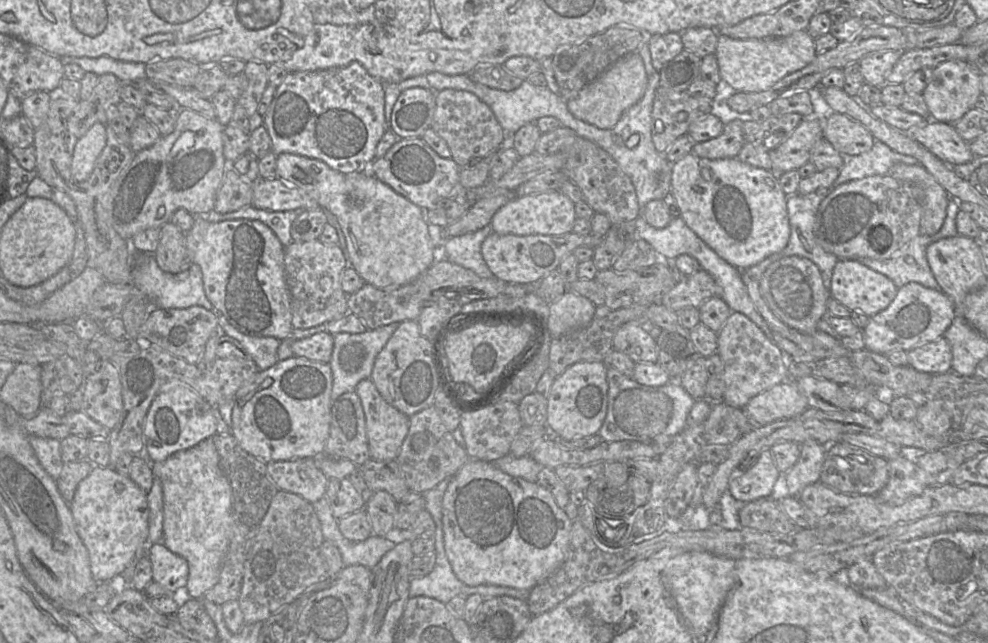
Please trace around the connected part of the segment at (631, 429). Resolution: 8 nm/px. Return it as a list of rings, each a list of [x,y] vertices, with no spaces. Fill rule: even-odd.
[[[608,367],[607,382],[608,409],[597,434],[604,441],[661,441],[661,438],[673,438],[687,426],[687,419],[695,399],[678,381],[670,381],[659,387],[643,385],[617,369]]]

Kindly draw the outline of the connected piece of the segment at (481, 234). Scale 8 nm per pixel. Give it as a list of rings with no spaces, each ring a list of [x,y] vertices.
[[[487,227],[445,238],[439,246],[440,257],[472,270],[481,277],[495,278],[481,253],[483,241],[492,232],[492,229]]]

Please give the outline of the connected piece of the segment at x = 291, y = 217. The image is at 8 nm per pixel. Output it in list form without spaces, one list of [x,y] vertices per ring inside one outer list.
[[[250,204],[247,207],[226,214],[220,214],[219,212],[212,210],[208,214],[200,216],[212,222],[233,219],[249,219],[261,221],[274,232],[282,245],[286,247],[293,241],[290,233],[291,225],[302,212],[302,210],[303,209],[288,211],[269,211],[257,208]]]

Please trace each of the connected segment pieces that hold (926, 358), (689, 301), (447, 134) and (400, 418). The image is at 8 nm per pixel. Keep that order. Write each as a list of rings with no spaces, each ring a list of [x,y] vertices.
[[[943,337],[907,352],[909,366],[929,374],[951,372],[952,350]]]
[[[704,270],[684,275],[678,284],[667,292],[660,301],[666,308],[676,313],[687,307],[699,308],[706,300],[719,297],[720,288]]]
[[[454,89],[436,91],[436,110],[431,129],[447,142],[452,160],[460,167],[490,156],[507,139],[506,132],[487,104],[470,92]]]
[[[370,378],[361,380],[354,391],[363,406],[371,458],[396,460],[409,429],[409,416],[390,405]]]

